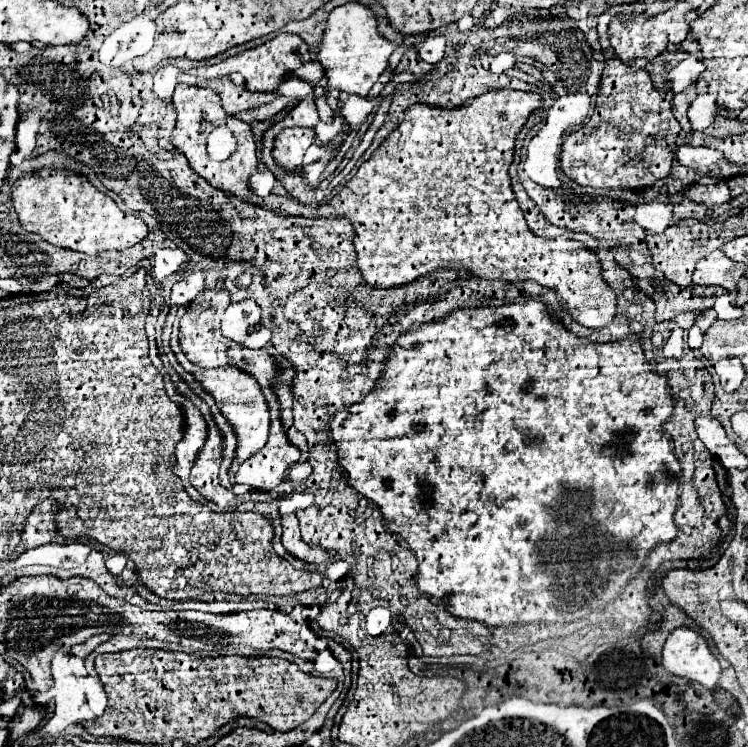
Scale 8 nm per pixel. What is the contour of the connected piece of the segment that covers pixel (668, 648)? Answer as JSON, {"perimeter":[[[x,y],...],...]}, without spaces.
{"perimeter":[[[678,627],[668,635],[662,651],[662,665],[672,675],[698,681],[706,689],[714,689],[722,673],[706,639],[688,627]]]}

